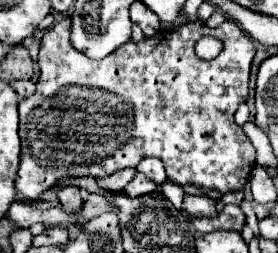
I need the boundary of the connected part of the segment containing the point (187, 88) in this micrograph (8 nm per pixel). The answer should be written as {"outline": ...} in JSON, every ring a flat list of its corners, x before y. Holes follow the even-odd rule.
{"outline":[[70,18,60,20,44,32,40,42,40,78,36,82,36,92,18,104,22,140,20,170,16,176,18,192,28,196,30,202,50,190,58,180,70,176,106,178,116,170,138,166,140,160,148,156,160,158,168,178,180,186,198,184,206,190,220,190,222,194,244,188,254,168,256,152,242,126,234,122,234,114,238,106,248,100,250,64,254,54,256,46,250,36,234,20,226,20,216,28,208,28,202,22,188,22,180,28,160,30,140,44,128,42,120,46,104,60,90,60,70,44],[202,36,214,36,224,42,218,58,202,60,196,56,194,44],[88,84,108,84,108,90]]}

